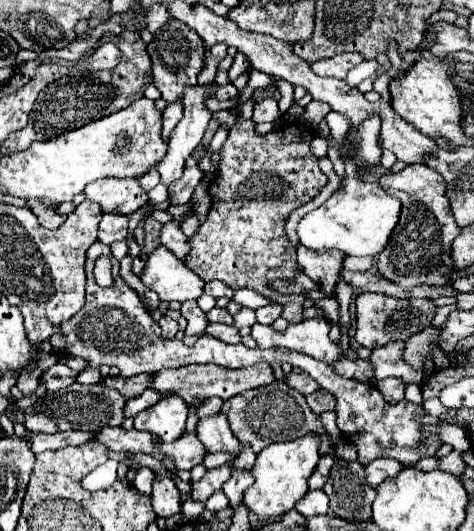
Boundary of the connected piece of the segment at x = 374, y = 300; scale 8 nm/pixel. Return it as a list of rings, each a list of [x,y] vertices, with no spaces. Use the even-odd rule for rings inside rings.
[[[359,294],[357,304],[357,332],[355,340],[365,348],[379,348],[393,340],[407,340],[419,330],[427,328],[435,316],[435,306],[431,300],[397,300],[385,294]]]

